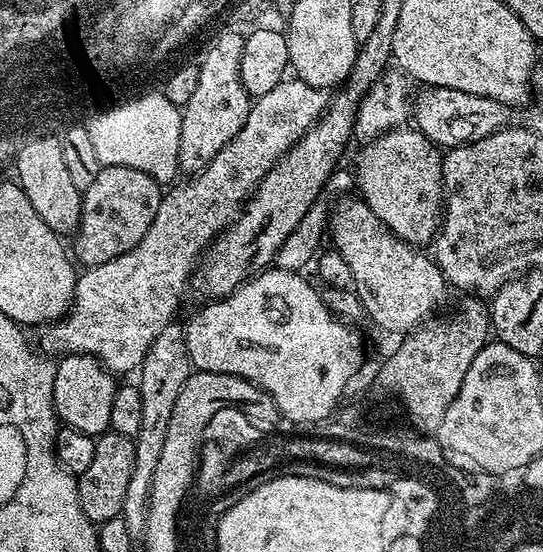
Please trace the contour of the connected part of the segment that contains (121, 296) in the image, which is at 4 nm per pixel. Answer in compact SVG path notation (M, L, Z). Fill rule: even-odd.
M294 76L279 82L277 88L265 92L265 96L254 99L241 132L237 132L237 136L233 136L233 140L229 140L229 144L225 144L225 148L209 160L201 173L187 180L184 186L176 185L171 188L176 190L168 189L164 193L157 216L153 216L153 224L149 224L149 232L141 236L141 244L105 264L88 266L78 275L75 300L69 313L38 331L38 349L47 356L88 354L115 376L127 374L130 370L138 371L157 336L161 336L164 328L176 321L175 313L187 294L187 286L189 290L192 285L195 267L203 251L235 221L241 207L258 188L259 181L273 169L276 162L288 154L299 143L301 136L305 136L305 132L309 132L309 128L323 117L328 101L328 91L313 88Z

